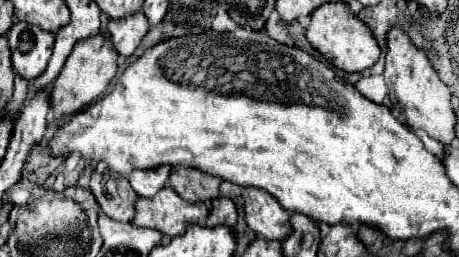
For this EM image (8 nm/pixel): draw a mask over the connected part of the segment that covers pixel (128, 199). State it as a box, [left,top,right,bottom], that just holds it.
[91,169,139,221]

